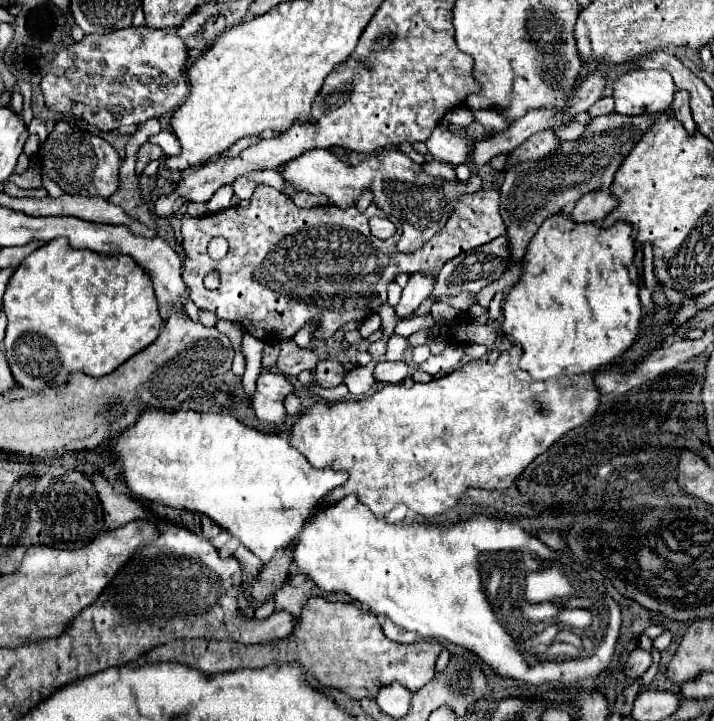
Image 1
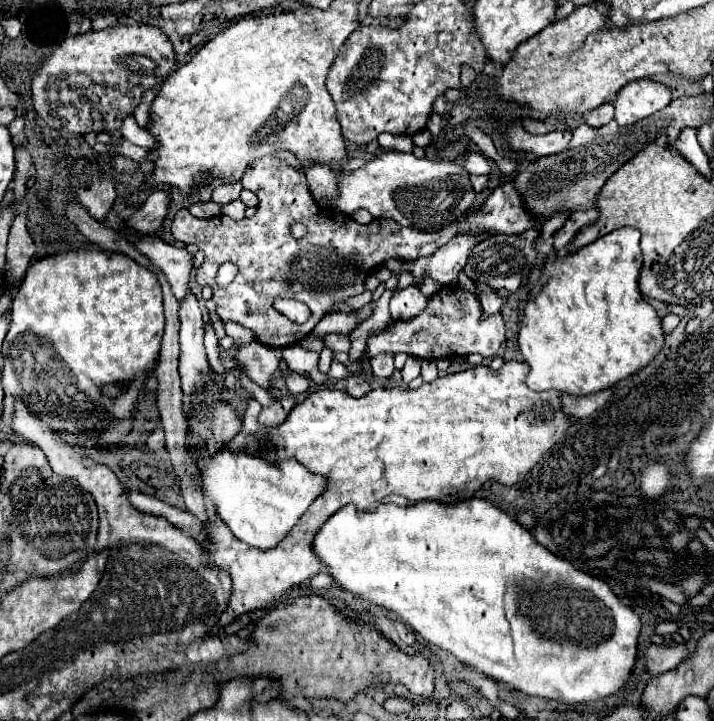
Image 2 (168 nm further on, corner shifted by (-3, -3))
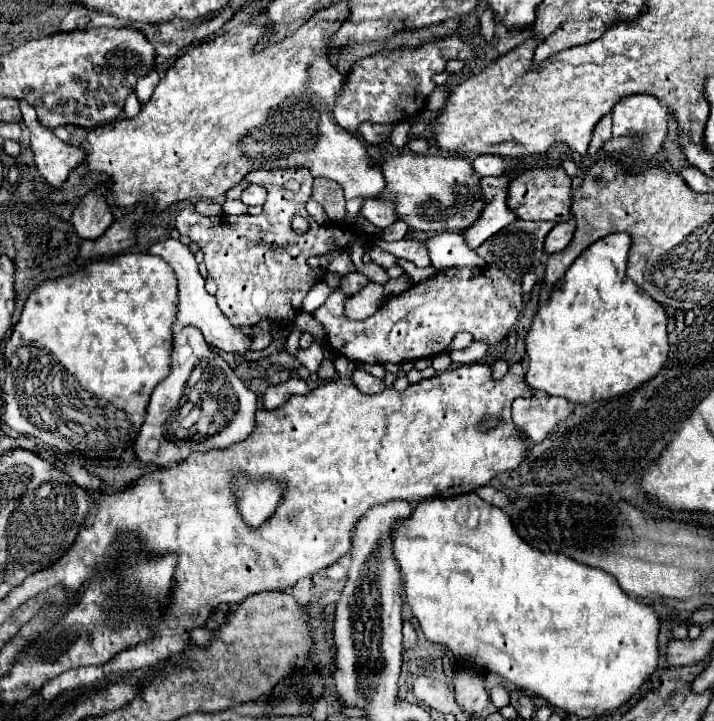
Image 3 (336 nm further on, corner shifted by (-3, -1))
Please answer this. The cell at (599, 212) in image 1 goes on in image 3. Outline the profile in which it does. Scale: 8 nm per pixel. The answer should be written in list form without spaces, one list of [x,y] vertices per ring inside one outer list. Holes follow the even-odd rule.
[[[568,220],[568,222],[562,222],[562,224],[556,224],[548,236],[546,236],[546,242],[544,242],[544,250],[548,254],[554,254],[554,252],[562,252],[570,240],[574,236],[574,222]]]

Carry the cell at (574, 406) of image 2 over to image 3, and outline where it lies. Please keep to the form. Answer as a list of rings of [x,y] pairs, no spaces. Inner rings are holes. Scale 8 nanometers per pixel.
[[[548,394],[516,398],[512,404],[514,426],[526,436],[528,446],[542,442],[566,414],[570,414],[570,402]]]

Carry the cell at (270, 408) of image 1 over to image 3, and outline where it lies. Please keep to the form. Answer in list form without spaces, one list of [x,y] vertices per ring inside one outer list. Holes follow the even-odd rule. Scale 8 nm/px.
[[[168,238],[168,240],[162,240],[162,242],[156,242],[152,248],[150,248],[150,254],[156,254],[156,256],[162,256],[176,272],[176,278],[178,278],[178,324],[182,326],[196,326],[204,340],[224,352],[246,352],[250,350],[250,338],[244,336],[238,328],[234,328],[228,318],[220,312],[218,304],[216,304],[216,296],[208,294],[204,290],[204,278],[200,276],[198,272],[198,264],[194,260],[194,254],[190,252],[188,246],[184,246],[180,240],[174,240],[174,238]]]

